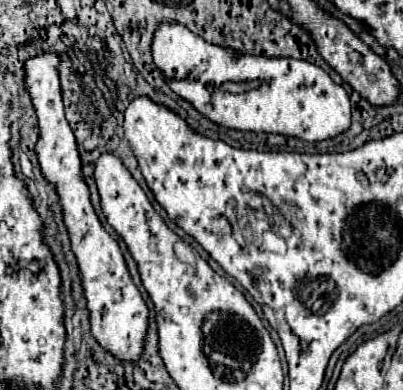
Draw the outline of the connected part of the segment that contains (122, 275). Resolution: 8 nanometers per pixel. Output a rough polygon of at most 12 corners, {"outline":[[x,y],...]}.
{"outline":[[58,53],[24,63],[44,179],[60,197],[92,337],[122,363],[150,311],[94,213]]}

